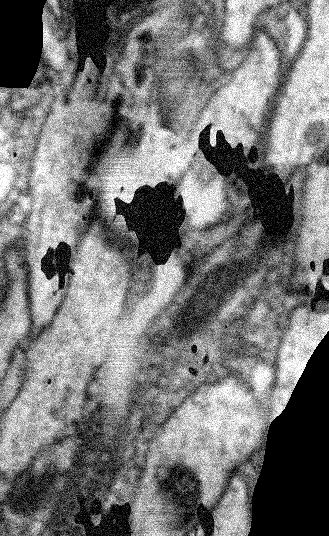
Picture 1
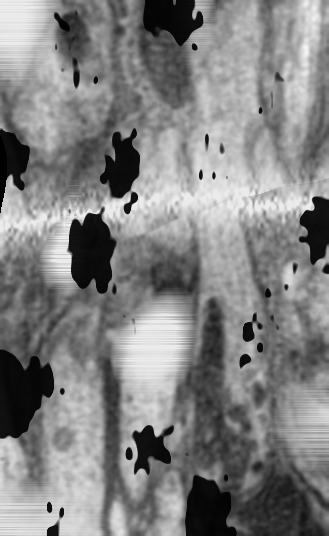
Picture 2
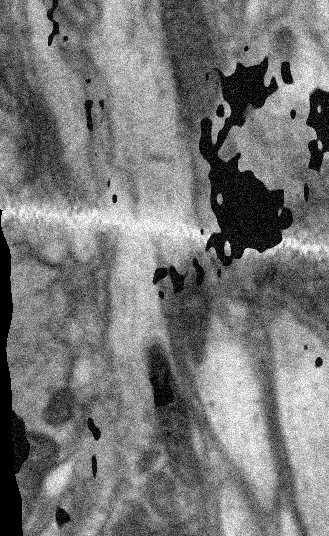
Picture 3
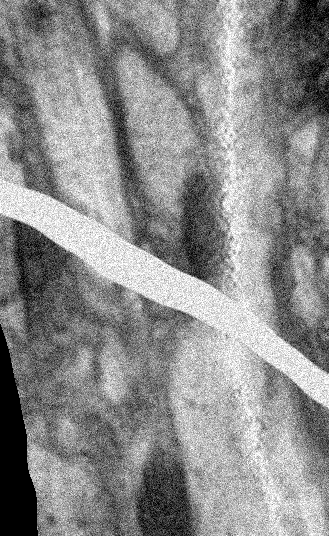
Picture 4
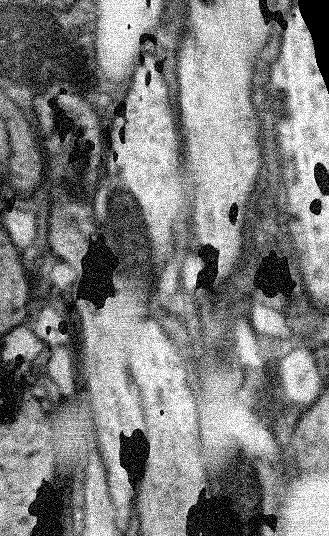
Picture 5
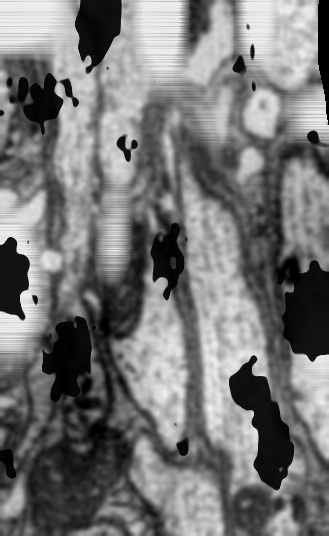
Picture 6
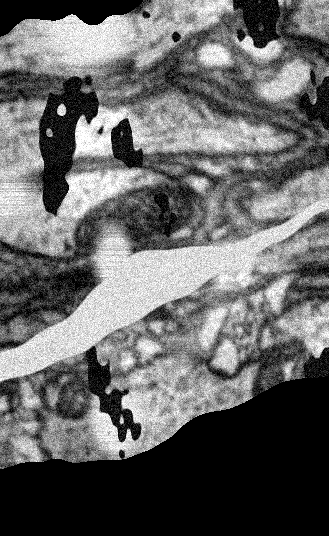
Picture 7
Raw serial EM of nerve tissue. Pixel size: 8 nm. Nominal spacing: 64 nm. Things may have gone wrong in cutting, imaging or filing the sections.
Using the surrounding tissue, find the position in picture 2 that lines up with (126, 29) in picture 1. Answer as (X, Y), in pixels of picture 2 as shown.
(277, 470)

